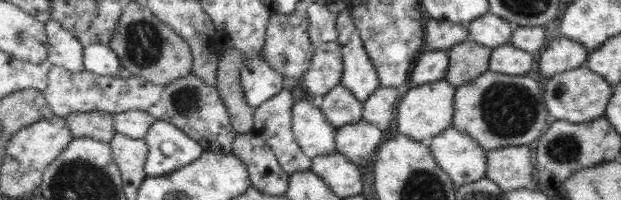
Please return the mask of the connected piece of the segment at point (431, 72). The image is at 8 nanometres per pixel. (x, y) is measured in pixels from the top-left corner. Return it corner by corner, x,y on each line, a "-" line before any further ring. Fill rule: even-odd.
430,49
420,53
409,73
409,85
423,85
444,79
447,68
447,51

